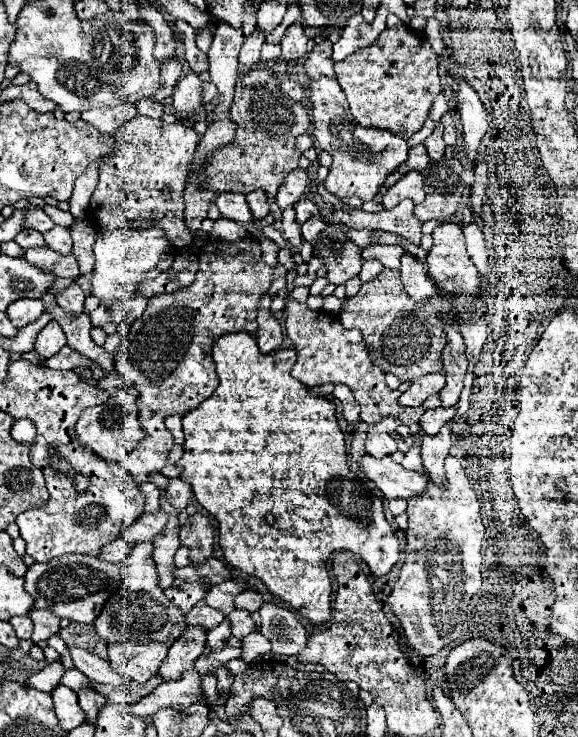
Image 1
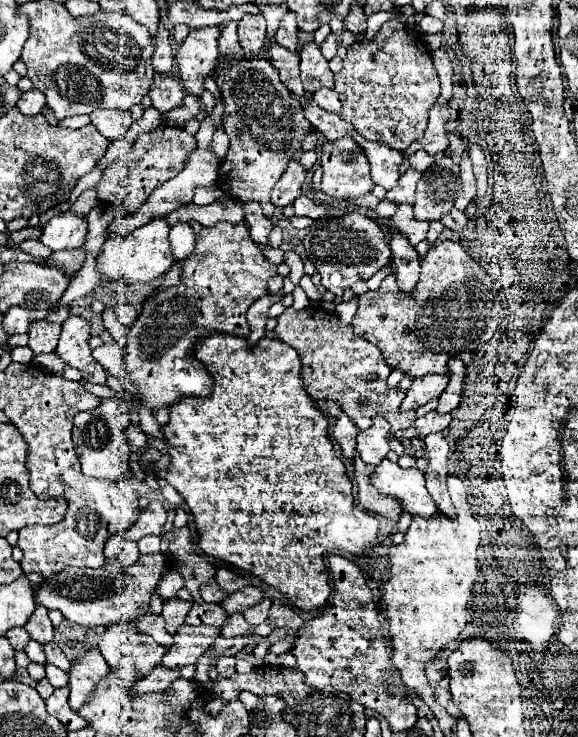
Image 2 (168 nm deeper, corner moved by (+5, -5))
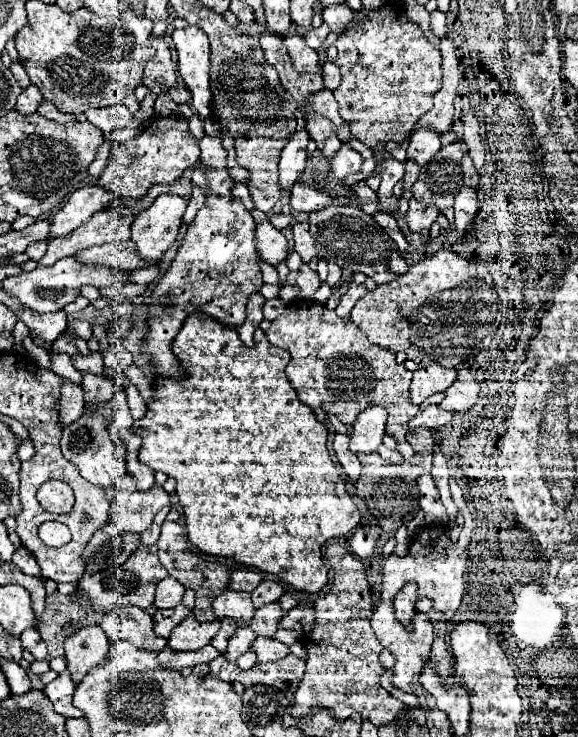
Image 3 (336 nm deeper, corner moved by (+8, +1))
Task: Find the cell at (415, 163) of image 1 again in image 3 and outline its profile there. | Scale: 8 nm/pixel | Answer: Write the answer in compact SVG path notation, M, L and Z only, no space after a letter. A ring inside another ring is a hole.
M421 129L413 131L407 147L407 159L415 159L419 165L425 165L429 159L433 159L433 155L441 149L441 145L437 139L431 139L431 135L441 135L441 133L421 131Z

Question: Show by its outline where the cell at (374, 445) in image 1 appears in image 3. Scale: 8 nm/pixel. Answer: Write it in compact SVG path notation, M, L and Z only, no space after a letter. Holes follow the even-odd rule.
M367 407L351 425L349 449L353 453L373 453L383 443L387 411L383 407Z

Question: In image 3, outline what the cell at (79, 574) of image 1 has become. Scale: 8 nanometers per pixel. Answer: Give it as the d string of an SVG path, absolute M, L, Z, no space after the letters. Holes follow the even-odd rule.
M157 545L151 547L139 547L131 559L127 559L125 565L121 567L111 567L93 575L83 575L79 581L79 597L77 601L81 605L93 607L95 611L111 611L117 607L127 607L127 605L137 605L141 609L147 609L153 605L155 599L155 587L159 581L169 577L165 567L159 563L157 557Z

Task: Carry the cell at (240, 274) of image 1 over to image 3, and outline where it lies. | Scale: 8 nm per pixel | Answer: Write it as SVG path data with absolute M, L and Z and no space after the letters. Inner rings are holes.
M203 135L199 139L199 147L201 147L201 161L207 165L207 199L205 199L205 207L199 209L197 217L193 219L193 223L187 227L185 239L177 251L177 257L173 259L173 263L169 265L169 271L165 271L165 275L161 277L161 281L157 283L157 287L151 293L151 305L149 305L149 333L145 337L145 355L149 355L151 365L155 367L157 375L165 375L165 377L175 377L179 379L179 363L173 357L171 351L171 341L177 335L177 331L181 329L183 321L187 315L191 315L193 311L205 311L211 317L219 319L225 325L231 327L239 327L245 321L245 303L247 297L251 293L257 293L263 285L261 279L261 271L257 265L257 249L255 249L255 221L251 217L251 213L243 207L241 201L237 201L233 197L233 187L235 181L229 177L227 173L227 149L223 147L221 137L211 137L211 135Z

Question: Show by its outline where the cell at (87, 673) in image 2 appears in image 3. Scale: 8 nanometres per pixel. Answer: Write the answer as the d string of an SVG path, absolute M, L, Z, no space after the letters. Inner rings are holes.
M99 625L81 627L65 641L67 669L75 683L79 683L95 665L99 665L109 651L109 643Z

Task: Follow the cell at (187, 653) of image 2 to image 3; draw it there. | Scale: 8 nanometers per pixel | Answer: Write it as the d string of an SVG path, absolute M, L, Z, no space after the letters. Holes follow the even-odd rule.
M189 615L181 625L177 625L171 631L167 643L175 651L197 651L209 645L209 641L213 639L213 635L217 635L217 631L219 631L219 621L201 623L195 619L195 615Z

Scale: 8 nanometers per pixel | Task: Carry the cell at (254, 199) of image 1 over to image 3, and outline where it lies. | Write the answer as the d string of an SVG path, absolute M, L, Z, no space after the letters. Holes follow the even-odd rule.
M255 209L251 211L251 215L257 224L257 233L255 233L255 245L259 251L259 257L269 263L269 265L279 265L285 263L287 255L289 255L289 247L287 247L287 239L283 237L281 231L277 231L267 215L262 211Z

